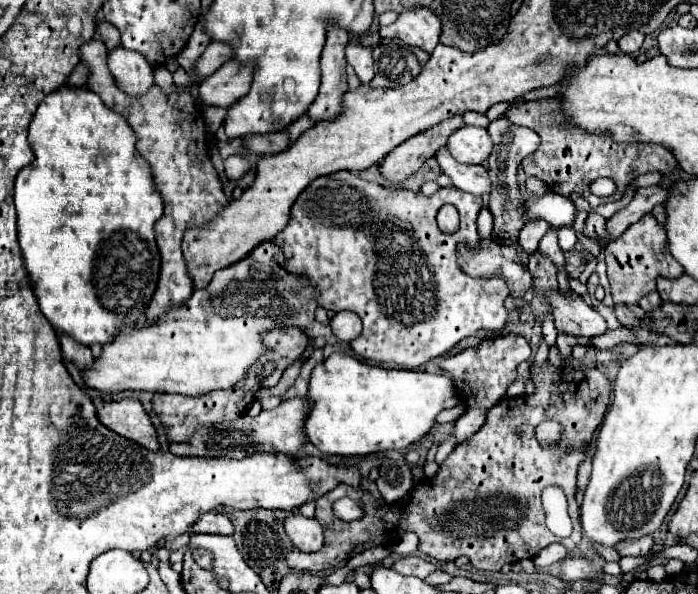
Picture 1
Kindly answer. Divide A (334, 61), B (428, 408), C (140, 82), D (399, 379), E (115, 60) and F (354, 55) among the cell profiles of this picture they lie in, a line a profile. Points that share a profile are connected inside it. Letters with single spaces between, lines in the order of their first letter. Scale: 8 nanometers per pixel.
A
B D
C E
F

